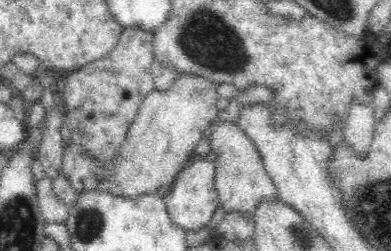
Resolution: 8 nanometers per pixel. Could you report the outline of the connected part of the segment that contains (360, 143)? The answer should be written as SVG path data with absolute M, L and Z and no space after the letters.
M353 100L348 105L343 137L345 142L351 145L351 148L361 156L371 145L375 122L373 101L361 102L361 100Z

